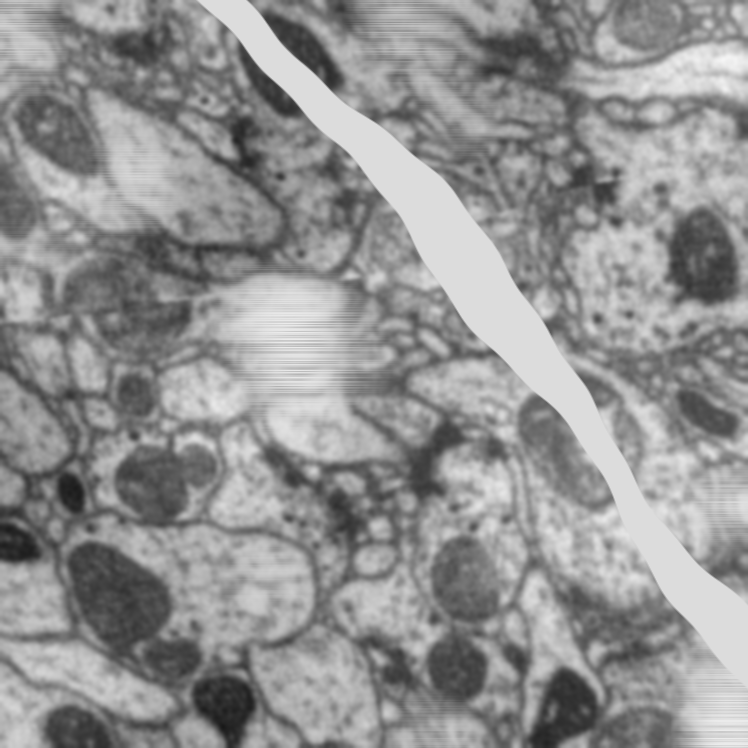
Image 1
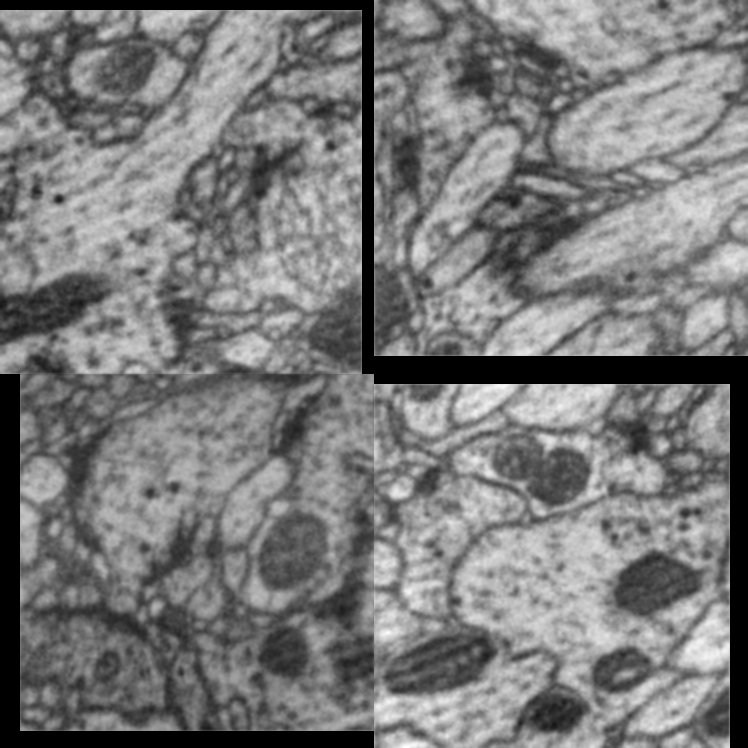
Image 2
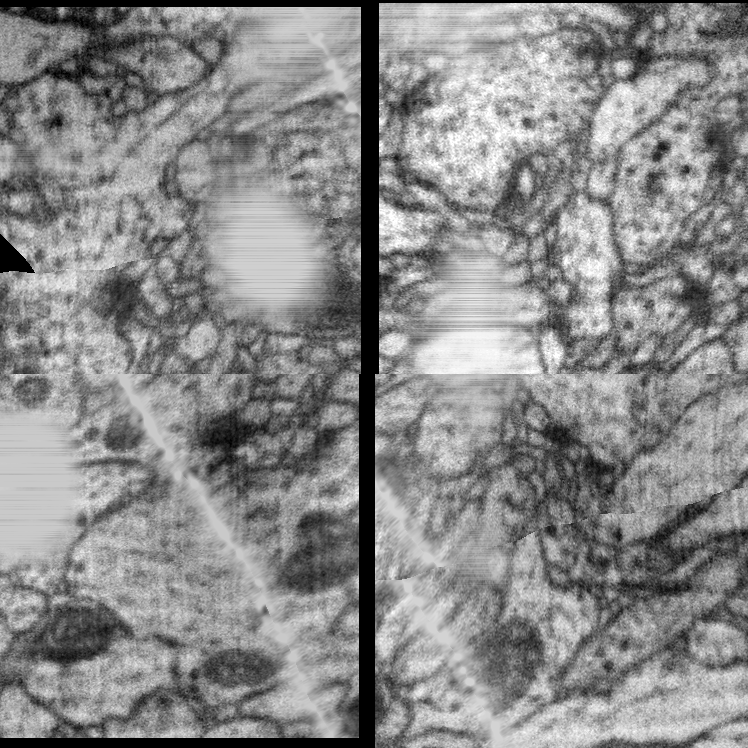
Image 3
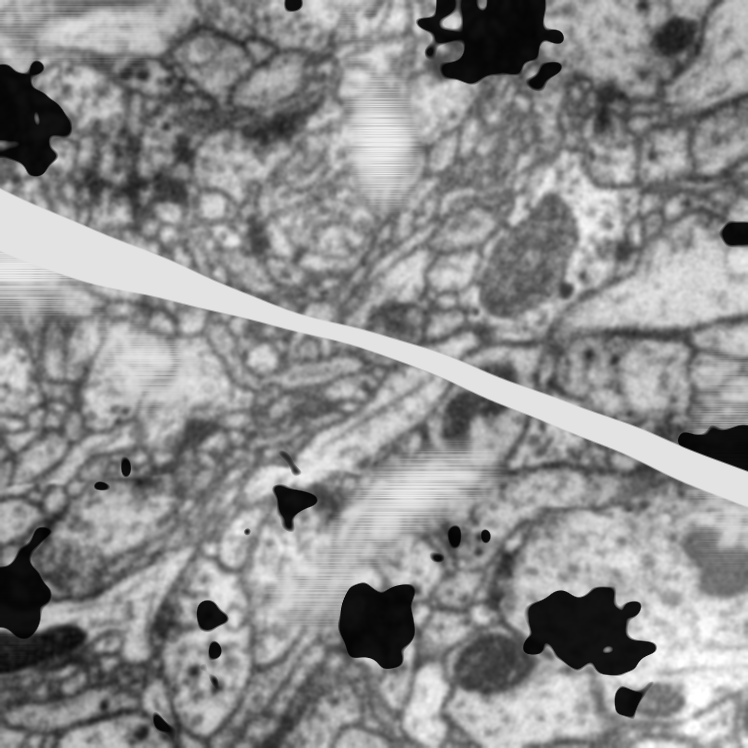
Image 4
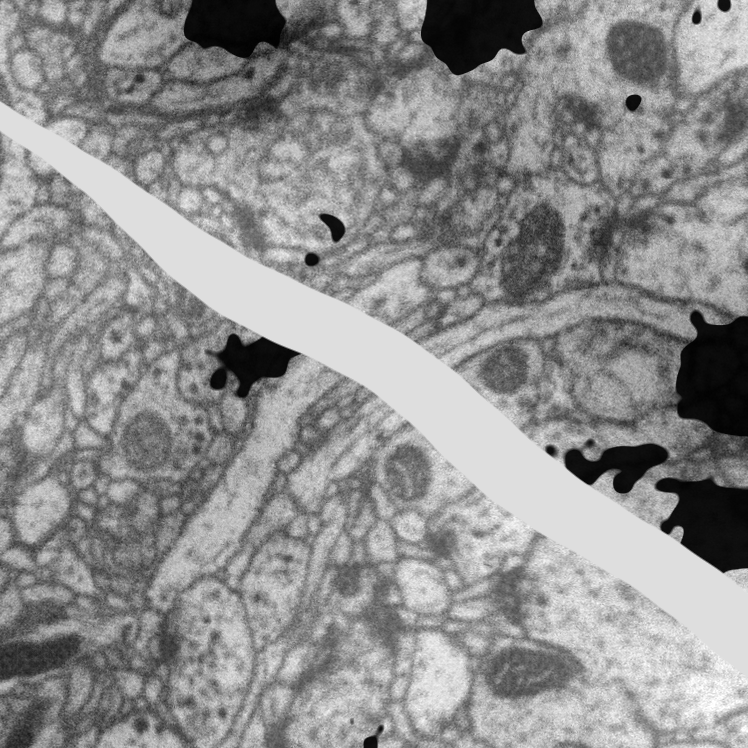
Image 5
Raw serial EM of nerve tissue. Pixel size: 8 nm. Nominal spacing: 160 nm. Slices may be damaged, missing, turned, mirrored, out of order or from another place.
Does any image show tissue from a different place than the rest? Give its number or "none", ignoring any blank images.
none

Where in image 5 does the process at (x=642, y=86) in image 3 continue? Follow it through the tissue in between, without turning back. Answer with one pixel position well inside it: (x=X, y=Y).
(x=344, y=448)

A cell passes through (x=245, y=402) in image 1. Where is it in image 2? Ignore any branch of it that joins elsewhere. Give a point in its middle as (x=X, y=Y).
(x=573, y=391)

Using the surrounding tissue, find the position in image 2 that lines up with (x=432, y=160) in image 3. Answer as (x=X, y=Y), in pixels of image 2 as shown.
(x=100, y=517)

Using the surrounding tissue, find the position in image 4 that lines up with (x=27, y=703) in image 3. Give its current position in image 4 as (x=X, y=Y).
(x=427, y=729)

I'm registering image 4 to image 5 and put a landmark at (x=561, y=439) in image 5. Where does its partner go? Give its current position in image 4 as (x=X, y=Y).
(x=559, y=479)

